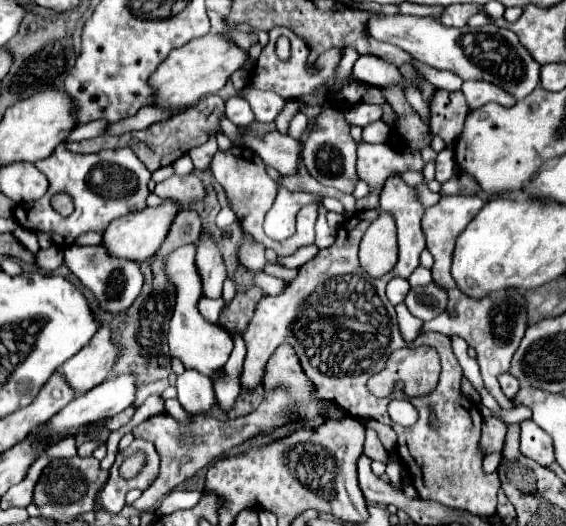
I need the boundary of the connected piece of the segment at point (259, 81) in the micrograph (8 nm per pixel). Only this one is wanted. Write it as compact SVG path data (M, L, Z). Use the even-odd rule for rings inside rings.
M276 26L276 28L272 28L268 34L270 34L270 42L262 48L260 58L256 60L258 70L256 70L256 66L254 66L252 78L248 80L246 88L272 90L272 92L276 92L276 94L282 96L282 98L300 98L300 96L304 96L304 94L316 90L316 88L326 88L328 94L332 94L330 88L332 88L332 84L334 84L334 70L336 70L336 66L338 66L338 62L340 62L340 58L342 58L342 52L338 52L338 50L328 50L326 54L322 54L322 56L316 60L316 64L314 64L314 66L316 66L316 72L308 72L308 68L306 68L306 66L308 66L308 46L306 46L306 42L304 42L302 38L298 38L292 30L288 30L288 28L284 28L284 26ZM280 36L286 36L286 38L290 40L290 44L292 44L292 56L290 56L288 62L280 62L280 60L276 58L276 54L274 54L274 42L276 42L276 38L280 38Z

